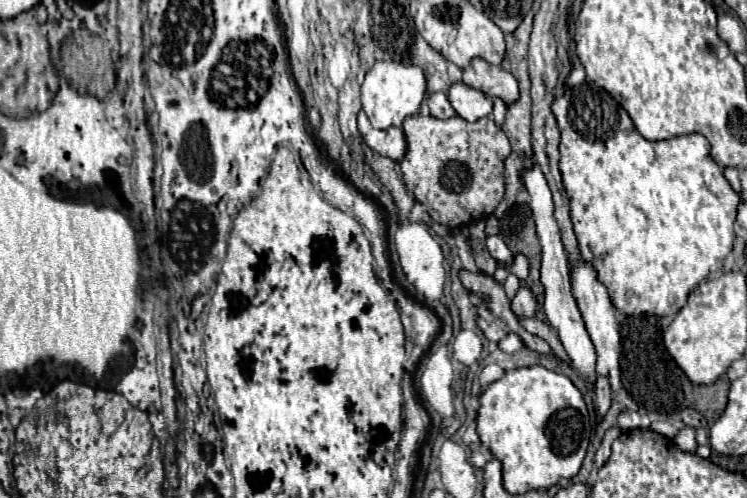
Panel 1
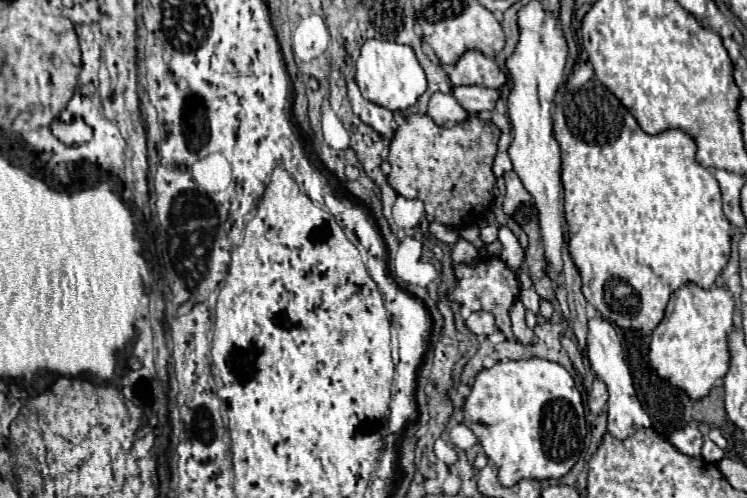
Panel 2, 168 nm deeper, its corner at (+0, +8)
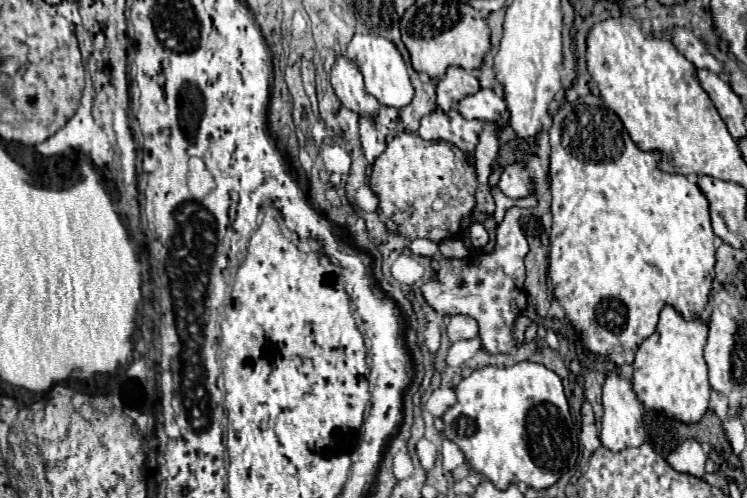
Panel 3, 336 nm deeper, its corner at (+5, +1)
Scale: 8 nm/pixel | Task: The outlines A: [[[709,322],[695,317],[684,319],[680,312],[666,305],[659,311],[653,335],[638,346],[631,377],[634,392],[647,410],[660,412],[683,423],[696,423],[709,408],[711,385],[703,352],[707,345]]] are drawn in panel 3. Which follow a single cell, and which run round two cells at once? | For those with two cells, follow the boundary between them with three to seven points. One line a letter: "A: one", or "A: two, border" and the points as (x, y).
A: one

